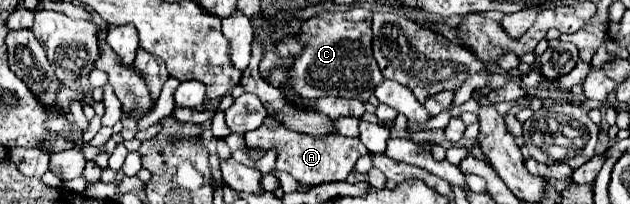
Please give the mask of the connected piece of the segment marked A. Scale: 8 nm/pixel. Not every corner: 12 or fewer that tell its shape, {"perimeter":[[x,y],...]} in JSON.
{"perimeter":[[271,115],[247,149],[277,151],[275,169],[319,185],[345,181],[369,153],[359,137],[313,137]]}

